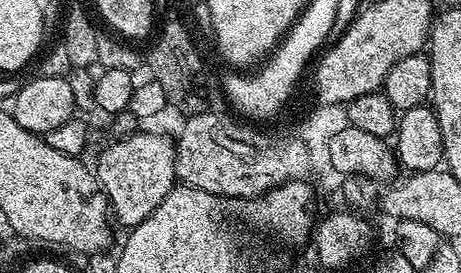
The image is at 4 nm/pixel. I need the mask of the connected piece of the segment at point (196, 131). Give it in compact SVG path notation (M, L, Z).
M204 109L186 116L175 144L175 173L180 184L205 189L224 199L259 198L285 182L306 180L312 172L305 145L293 135L273 137L234 114L218 115Z

